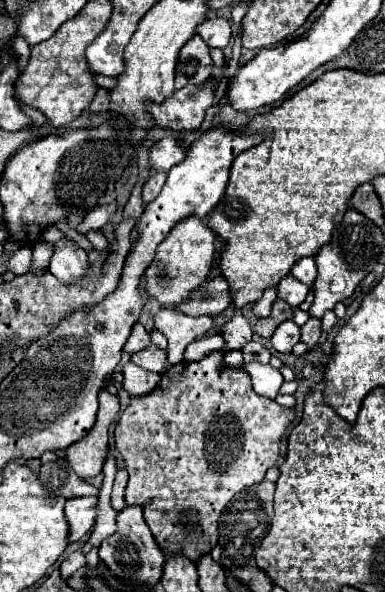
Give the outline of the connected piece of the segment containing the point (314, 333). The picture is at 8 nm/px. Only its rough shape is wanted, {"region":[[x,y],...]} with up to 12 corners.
{"region":[[311,317],[301,327],[301,343],[319,345],[321,321]]}

